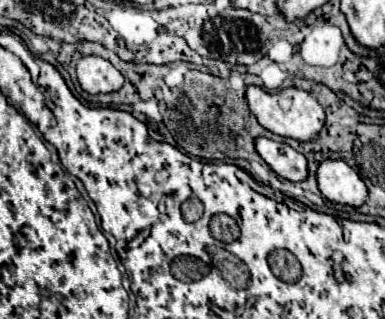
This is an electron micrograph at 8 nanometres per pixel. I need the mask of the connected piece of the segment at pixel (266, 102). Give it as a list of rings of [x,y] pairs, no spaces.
[[[250,85],[246,89],[246,99],[250,105],[250,111],[256,115],[258,123],[268,129],[274,135],[280,137],[292,137],[296,141],[310,141],[312,137],[316,137],[324,125],[324,109],[320,107],[320,103],[314,99],[312,93],[306,93],[302,89],[290,87],[284,89],[280,93],[268,93],[256,85]]]

